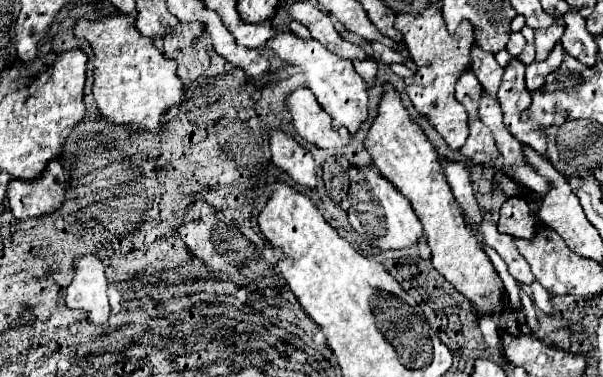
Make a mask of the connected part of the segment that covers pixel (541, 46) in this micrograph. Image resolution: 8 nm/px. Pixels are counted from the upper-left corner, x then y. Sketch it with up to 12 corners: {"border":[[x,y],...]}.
{"border":[[563,28],[535,32],[537,60],[545,60],[563,36]]}

